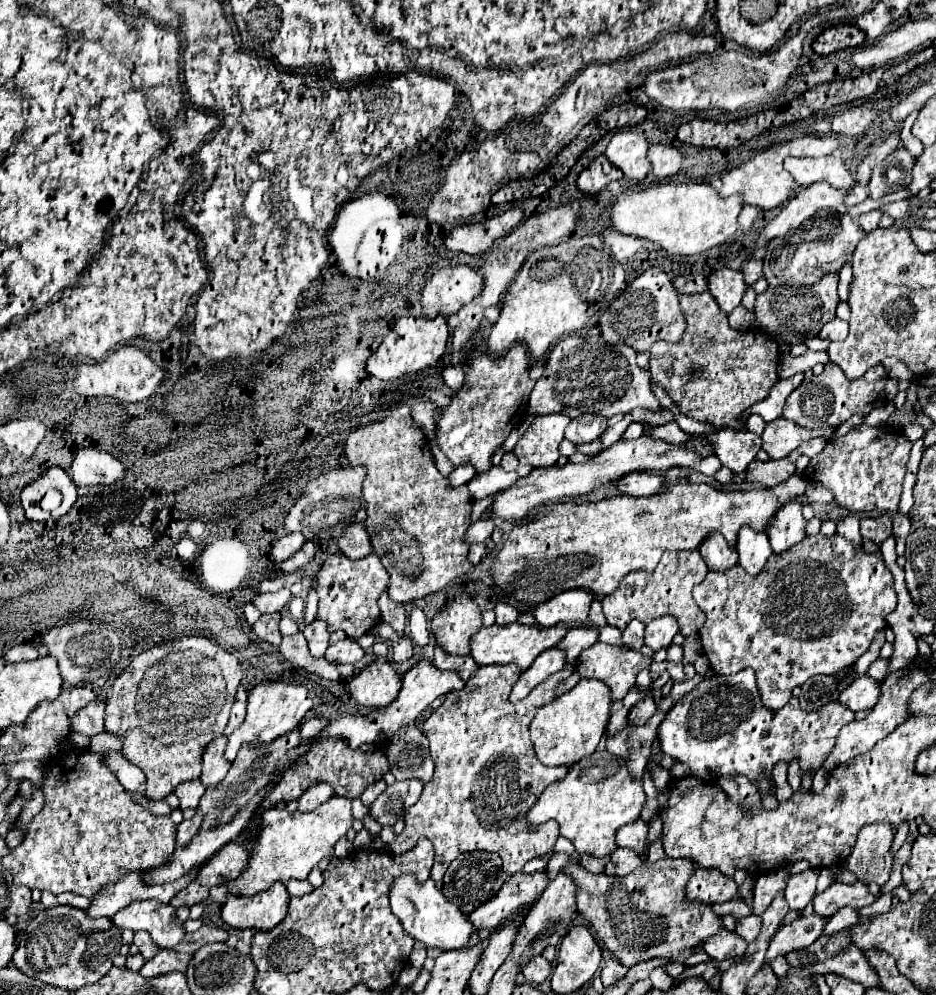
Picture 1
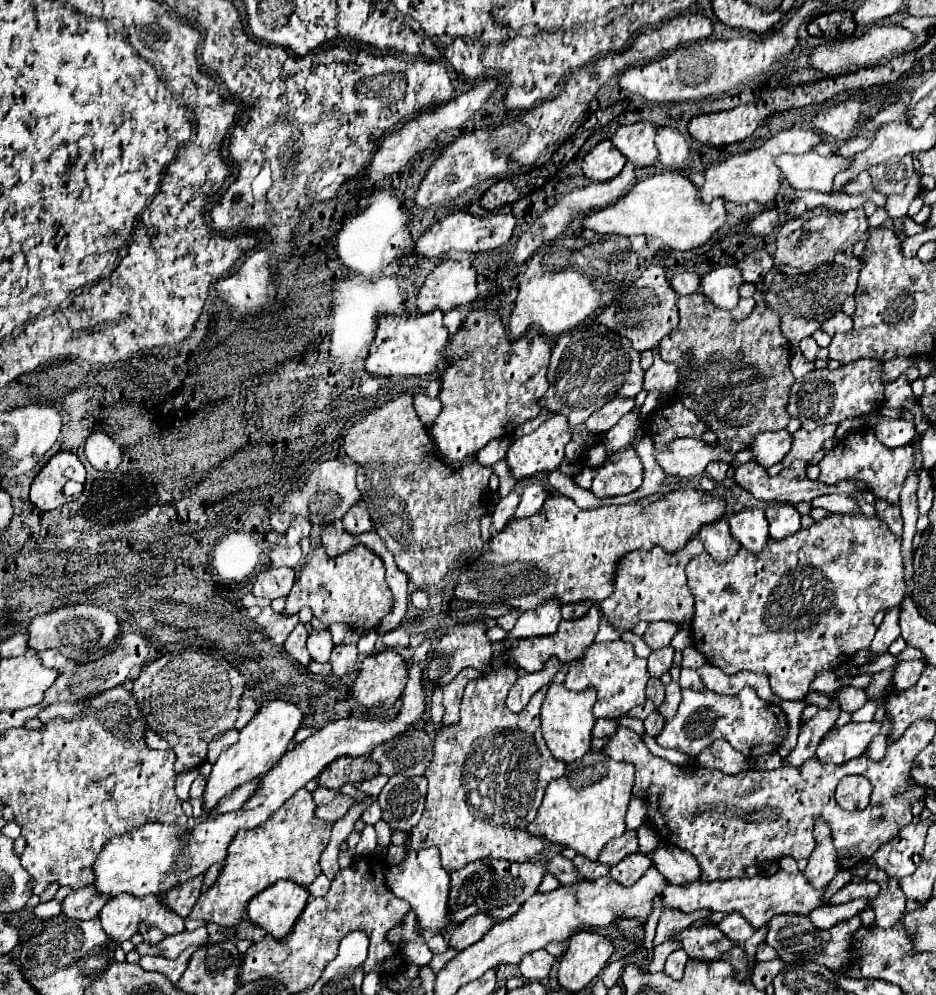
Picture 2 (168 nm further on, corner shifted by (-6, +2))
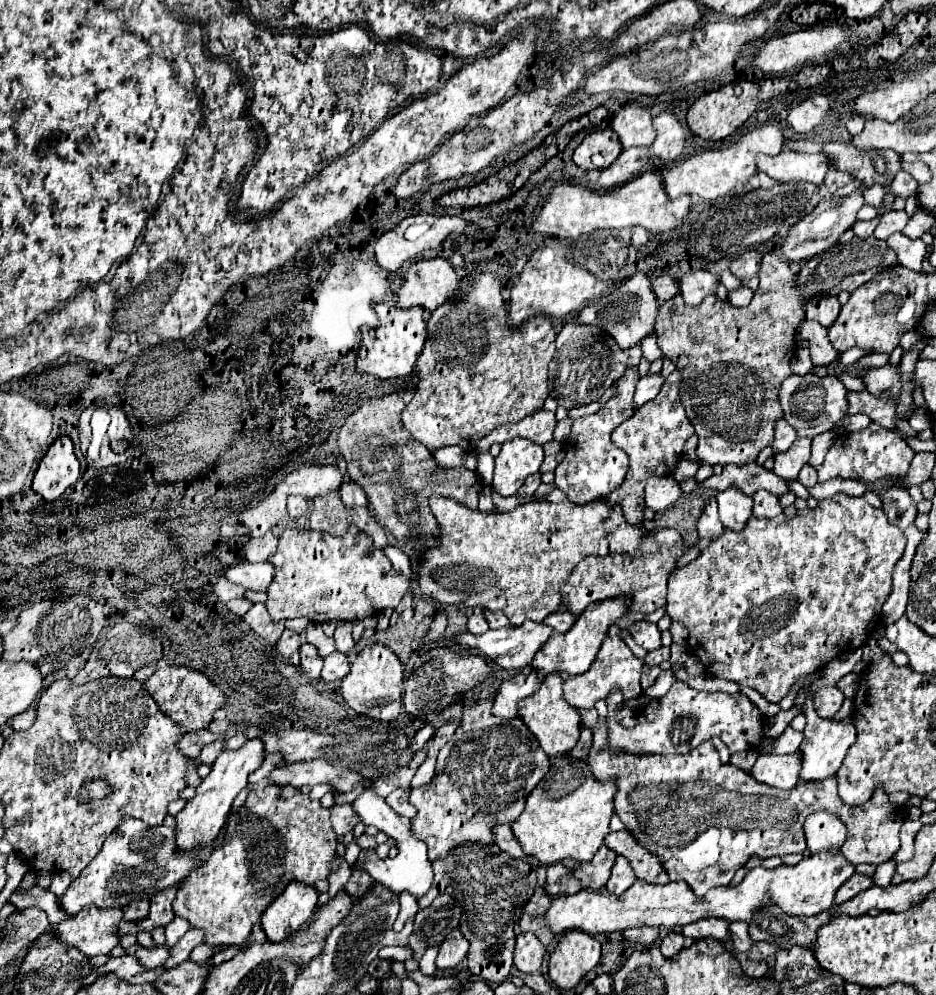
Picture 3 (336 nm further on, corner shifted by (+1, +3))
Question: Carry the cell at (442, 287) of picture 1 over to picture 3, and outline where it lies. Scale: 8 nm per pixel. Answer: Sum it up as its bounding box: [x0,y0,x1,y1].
[397,258,461,312]

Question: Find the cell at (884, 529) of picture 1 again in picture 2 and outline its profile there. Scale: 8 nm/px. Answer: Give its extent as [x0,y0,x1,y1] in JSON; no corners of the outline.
[874,499,904,535]

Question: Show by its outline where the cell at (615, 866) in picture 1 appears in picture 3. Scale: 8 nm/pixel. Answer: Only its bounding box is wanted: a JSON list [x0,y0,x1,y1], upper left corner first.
[607,856,637,896]

